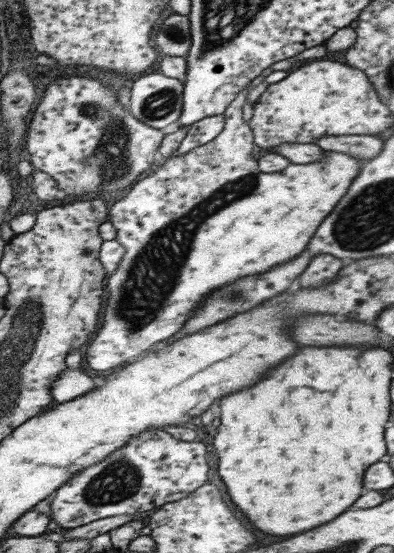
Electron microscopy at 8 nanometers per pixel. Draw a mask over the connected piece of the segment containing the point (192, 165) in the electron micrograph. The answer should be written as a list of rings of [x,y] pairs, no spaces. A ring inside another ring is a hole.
[[[249,86],[236,97],[236,100],[230,104],[226,109],[224,116],[226,116],[226,126],[222,131],[221,136],[218,136],[216,140],[209,142],[208,144],[198,146],[197,149],[192,149],[188,153],[184,153],[181,156],[173,156],[168,159],[164,159],[164,162],[154,168],[146,178],[140,179],[132,188],[128,191],[125,197],[122,197],[119,201],[116,201],[109,211],[109,221],[117,228],[117,239],[126,246],[126,256],[120,264],[120,267],[110,275],[109,288],[107,290],[107,306],[103,311],[102,329],[98,330],[99,334],[96,334],[94,341],[90,343],[90,346],[86,349],[86,361],[88,365],[94,370],[118,370],[120,366],[126,366],[127,364],[134,363],[138,359],[142,358],[147,351],[153,349],[156,343],[162,343],[168,341],[168,338],[172,338],[174,335],[178,335],[183,330],[184,326],[199,312],[198,308],[202,306],[202,302],[216,290],[228,286],[228,284],[234,284],[246,276],[258,276],[258,274],[264,274],[268,272],[270,268],[278,266],[278,264],[284,264],[292,258],[296,258],[300,252],[304,252],[306,248],[306,242],[314,236],[318,224],[322,222],[322,218],[326,214],[330,213],[333,206],[336,205],[338,200],[344,196],[350,181],[354,180],[354,177],[360,171],[363,164],[362,160],[356,160],[356,158],[350,158],[350,154],[342,154],[342,152],[330,152],[325,151],[328,156],[322,156],[322,162],[314,162],[314,164],[294,164],[290,163],[284,170],[276,172],[276,174],[262,174],[260,170],[259,162],[252,155],[254,150],[255,136],[251,124],[244,120],[244,114],[242,114],[242,108],[246,104],[246,96],[250,92]]]

